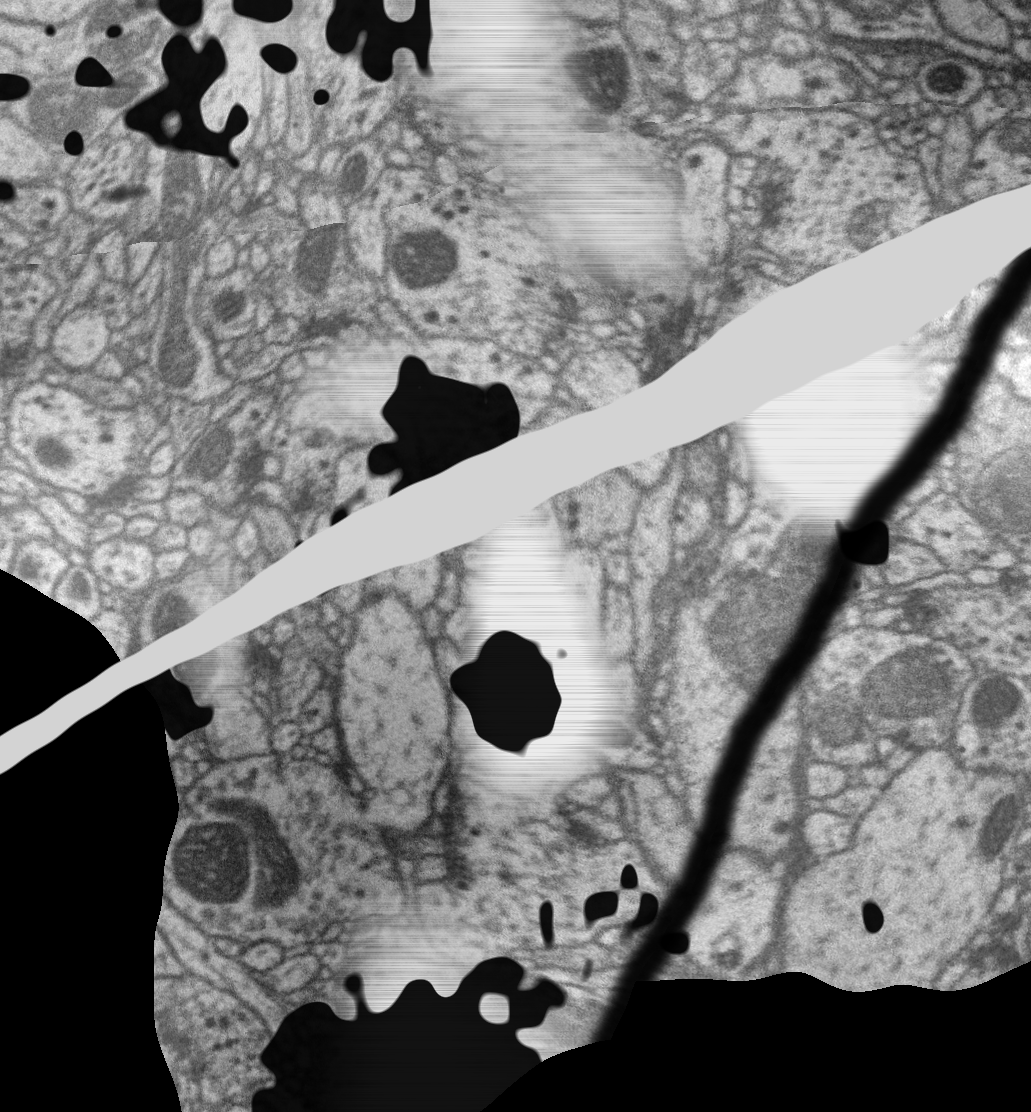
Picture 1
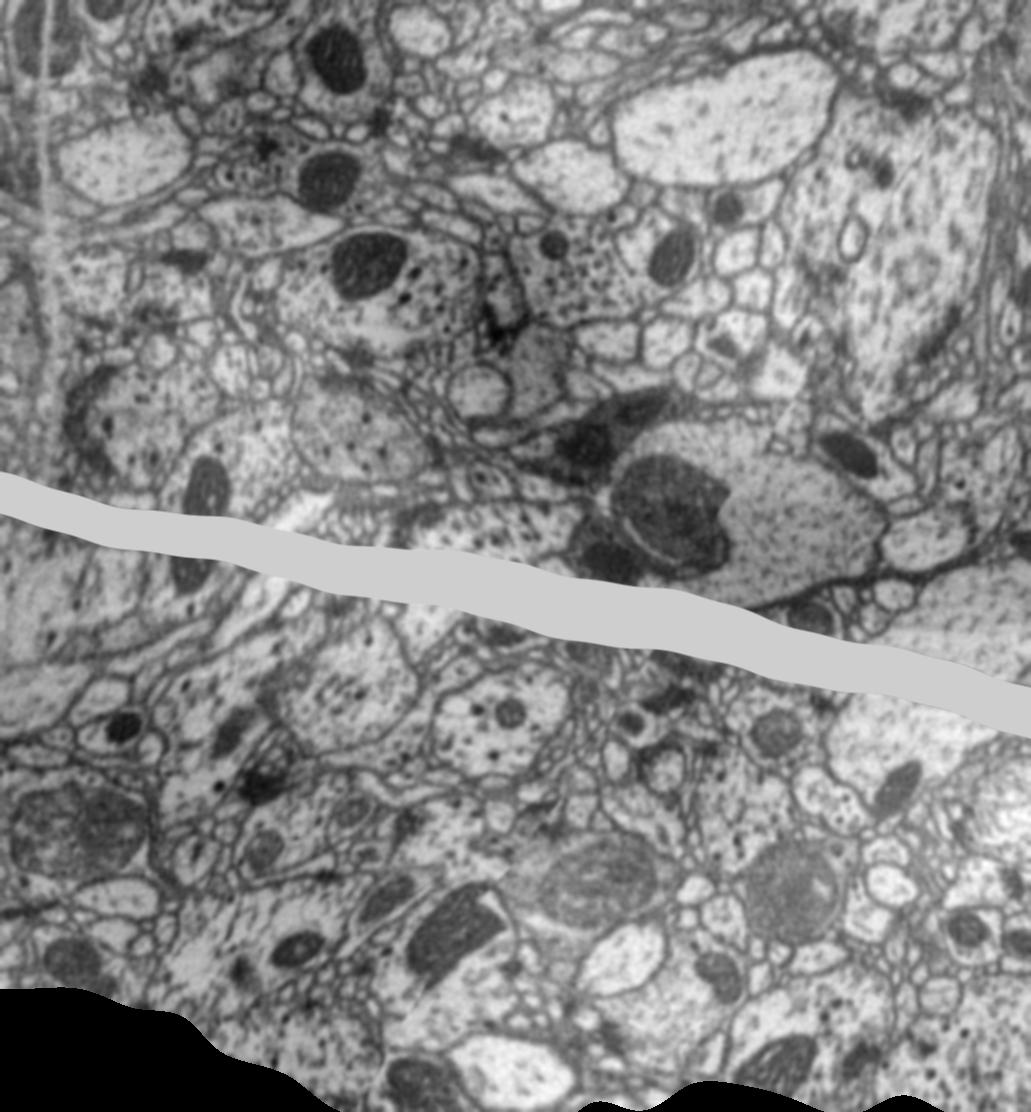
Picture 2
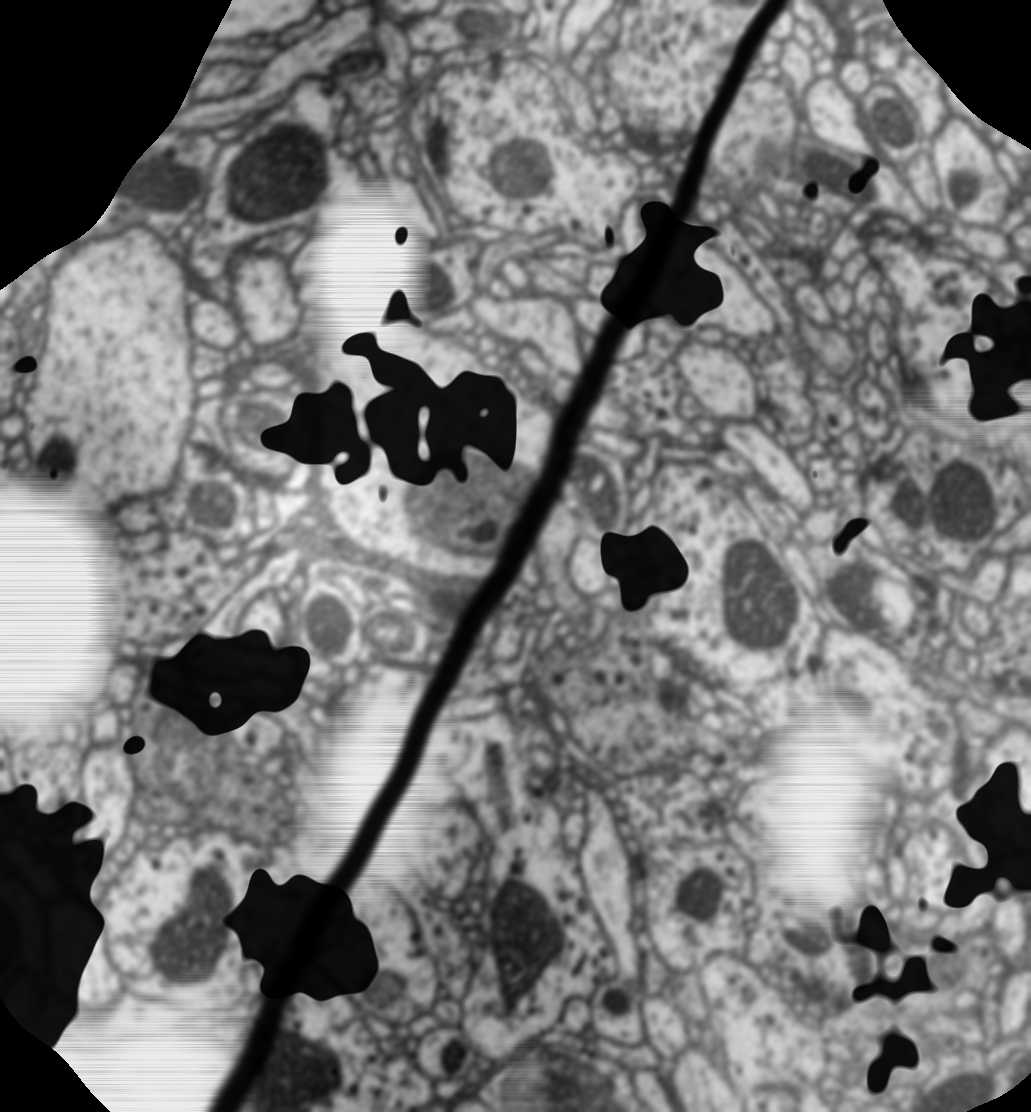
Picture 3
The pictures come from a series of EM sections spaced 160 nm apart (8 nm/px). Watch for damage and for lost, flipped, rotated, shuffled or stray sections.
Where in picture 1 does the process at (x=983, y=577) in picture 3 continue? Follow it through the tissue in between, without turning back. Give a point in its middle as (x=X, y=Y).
(x=221, y=257)

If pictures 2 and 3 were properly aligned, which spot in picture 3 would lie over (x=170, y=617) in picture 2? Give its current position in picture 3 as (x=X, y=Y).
(x=660, y=932)

